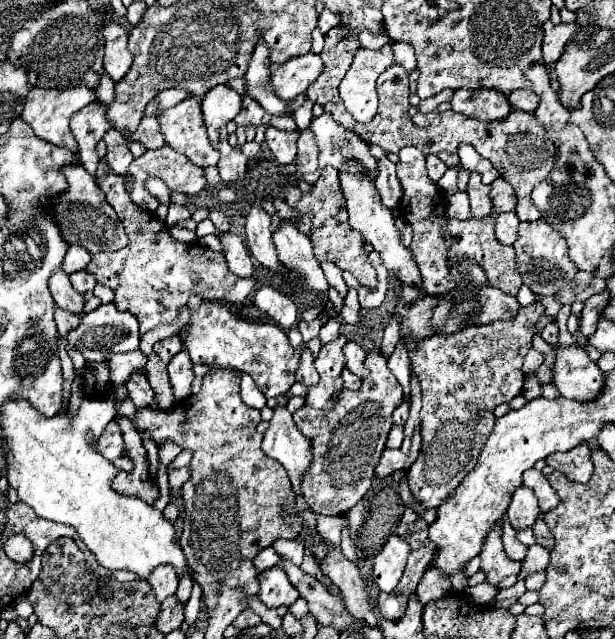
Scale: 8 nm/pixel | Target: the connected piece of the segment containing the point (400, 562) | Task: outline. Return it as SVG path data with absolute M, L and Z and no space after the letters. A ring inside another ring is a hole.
M391 535L391 539L387 539L387 543L375 555L373 579L381 591L389 593L395 589L395 585L399 583L399 577L403 575L403 567L409 553L411 553L411 547L399 535Z

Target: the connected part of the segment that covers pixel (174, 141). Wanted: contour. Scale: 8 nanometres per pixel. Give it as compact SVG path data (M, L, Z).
M185 99L175 107L159 111L157 121L167 145L183 153L191 163L203 169L217 165L219 153L207 139L199 99Z

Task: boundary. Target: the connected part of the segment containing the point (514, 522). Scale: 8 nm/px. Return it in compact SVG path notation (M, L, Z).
M521 485L513 491L511 503L507 507L507 519L513 529L527 529L535 523L535 517L539 513L539 505L535 503L535 495L529 487Z

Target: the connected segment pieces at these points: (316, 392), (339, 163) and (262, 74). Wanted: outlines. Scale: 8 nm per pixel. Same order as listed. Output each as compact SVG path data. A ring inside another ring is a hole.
M339 335L335 341L321 347L315 367L319 371L319 383L313 385L307 393L307 403L315 409L331 409L335 405L335 395L343 389L343 345L347 343L345 335Z
M331 113L313 117L311 131L315 133L319 147L319 169L325 167L325 163L331 163L335 169L345 171L349 167L349 161L355 161L363 167L363 173L367 177L377 179L379 167L377 159L369 153L369 145L359 135L339 125Z
M259 41L255 45L253 55L249 59L249 67L247 67L243 79L245 79L245 95L249 95L257 103L261 103L263 109L269 111L271 115L285 113L289 103L283 103L283 99L275 99L275 95L271 95L271 91L267 91L267 83L269 83L269 49L267 49L267 45L263 45L263 41Z

